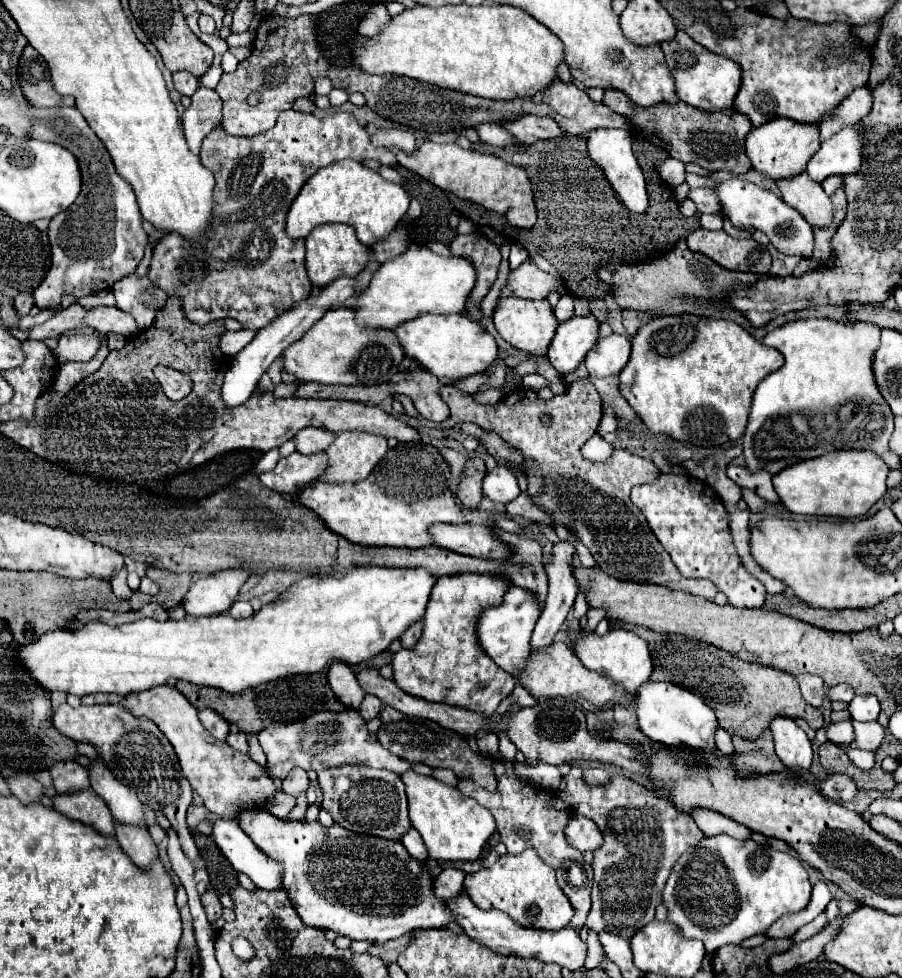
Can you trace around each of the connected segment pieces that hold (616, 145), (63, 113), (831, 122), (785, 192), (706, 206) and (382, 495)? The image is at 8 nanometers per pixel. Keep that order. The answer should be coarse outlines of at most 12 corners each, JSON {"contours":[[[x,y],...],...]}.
{"contours":[[[617,128],[587,134],[589,156],[619,200],[645,212],[643,172],[631,134]],[[31,108],[31,138],[77,158],[81,194],[49,224],[51,270],[33,292],[113,288],[147,234],[133,188],[79,110]],[[867,88],[853,90],[819,124],[821,142],[871,112]],[[807,172],[777,180],[783,202],[813,228],[833,224],[833,202]],[[711,188],[689,190],[697,212],[719,212]],[[397,444],[357,486],[297,496],[361,546],[433,546],[467,524],[451,466]]]}

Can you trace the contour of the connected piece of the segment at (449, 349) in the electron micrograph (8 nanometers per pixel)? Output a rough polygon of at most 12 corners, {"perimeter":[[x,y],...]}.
{"perimeter":[[463,314],[393,328],[405,356],[437,378],[467,378],[497,358]]}

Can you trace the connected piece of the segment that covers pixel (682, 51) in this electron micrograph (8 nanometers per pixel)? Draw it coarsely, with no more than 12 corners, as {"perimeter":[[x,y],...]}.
{"perimeter":[[685,32],[661,44],[679,98],[731,108],[741,66]]}

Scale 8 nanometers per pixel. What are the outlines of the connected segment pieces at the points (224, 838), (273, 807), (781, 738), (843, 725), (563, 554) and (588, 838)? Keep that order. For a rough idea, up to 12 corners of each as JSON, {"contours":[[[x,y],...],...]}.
{"contours":[[[211,820],[211,838],[257,888],[281,888],[281,866],[237,820]],[[279,792],[269,800],[267,810],[281,820],[289,820],[289,812],[297,804],[295,796]],[[791,718],[769,728],[785,768],[807,772],[813,756],[807,734]],[[851,722],[827,726],[827,738],[833,744],[851,744]],[[571,542],[553,546],[548,594],[531,648],[553,642],[577,596]],[[573,814],[565,840],[581,852],[601,846],[601,832],[593,820]]]}

